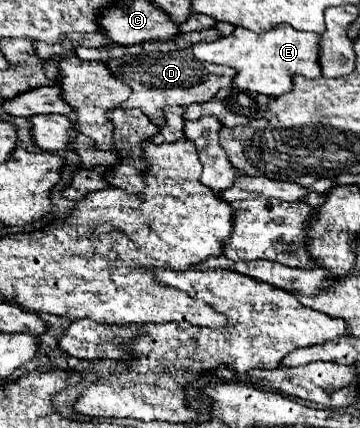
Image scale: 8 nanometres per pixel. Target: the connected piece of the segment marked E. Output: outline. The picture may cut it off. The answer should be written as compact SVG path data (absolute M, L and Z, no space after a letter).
M281 24L281 26L275 26L273 30L269 30L265 34L255 34L255 32L249 32L249 30L243 30L243 28L235 28L229 36L221 36L215 42L193 44L191 52L197 60L211 62L211 64L223 64L223 66L233 68L237 72L233 82L239 90L257 92L257 94L265 94L265 96L275 98L275 96L281 96L281 94L291 90L291 74L299 74L299 76L305 76L305 78L321 76L321 68L319 68L319 62L317 62L317 44L319 44L319 34L299 32L299 30L293 30L291 26Z

